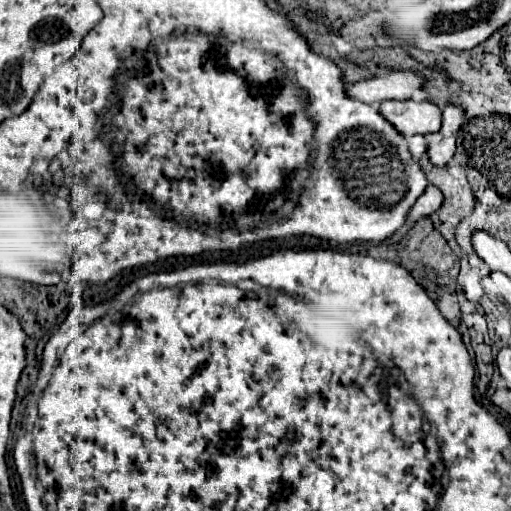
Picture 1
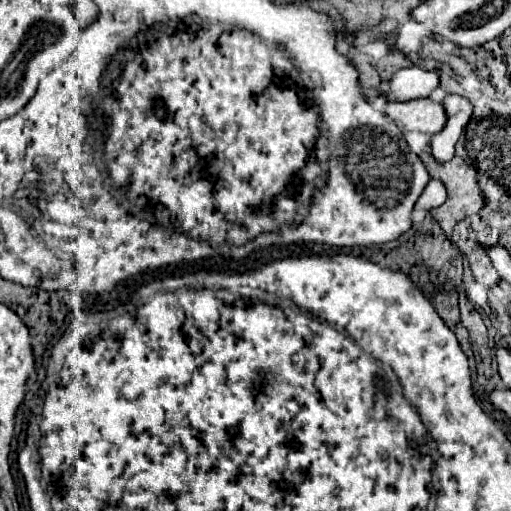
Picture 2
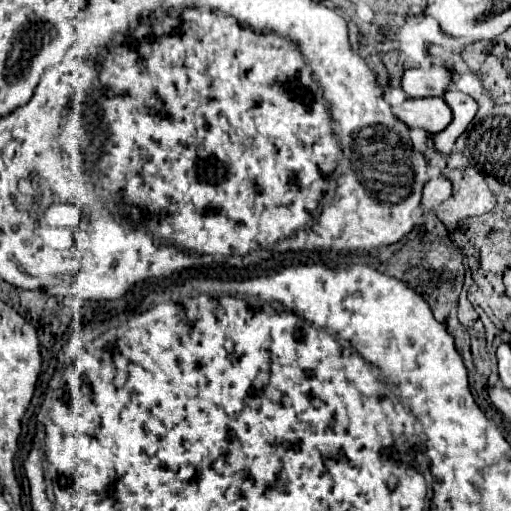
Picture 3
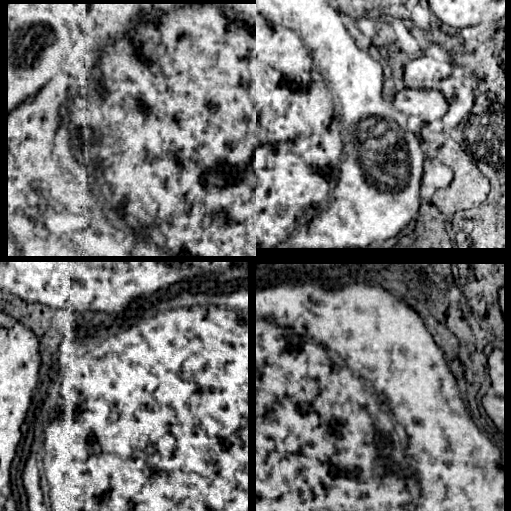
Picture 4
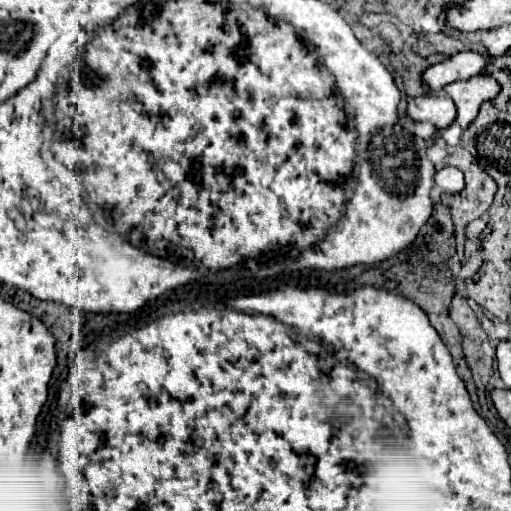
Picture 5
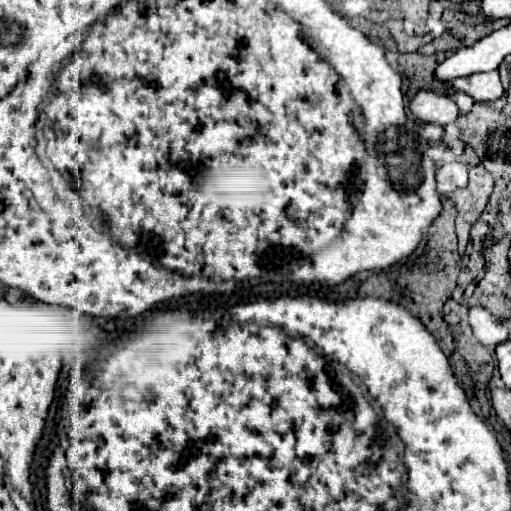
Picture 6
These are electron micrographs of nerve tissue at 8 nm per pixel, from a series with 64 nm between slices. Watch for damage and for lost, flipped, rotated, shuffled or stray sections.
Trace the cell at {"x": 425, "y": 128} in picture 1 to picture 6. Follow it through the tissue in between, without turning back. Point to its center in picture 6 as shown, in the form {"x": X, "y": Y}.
{"x": 427, "y": 107}

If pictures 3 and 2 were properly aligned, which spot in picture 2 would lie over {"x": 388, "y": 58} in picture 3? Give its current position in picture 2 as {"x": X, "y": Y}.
{"x": 388, "y": 58}

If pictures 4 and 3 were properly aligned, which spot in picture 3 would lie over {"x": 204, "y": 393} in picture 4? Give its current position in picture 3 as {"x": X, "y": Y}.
{"x": 212, "y": 387}

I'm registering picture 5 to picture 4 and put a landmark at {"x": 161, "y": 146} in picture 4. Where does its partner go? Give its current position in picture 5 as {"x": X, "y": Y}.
{"x": 154, "y": 143}

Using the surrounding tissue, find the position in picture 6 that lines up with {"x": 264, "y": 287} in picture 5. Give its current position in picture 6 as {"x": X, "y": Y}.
{"x": 264, "y": 287}

